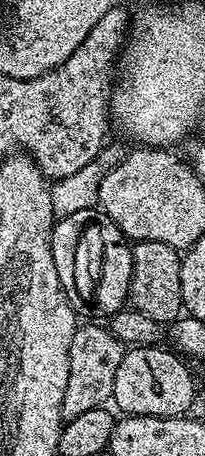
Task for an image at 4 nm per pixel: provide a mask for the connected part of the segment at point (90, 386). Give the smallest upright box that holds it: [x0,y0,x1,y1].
[62,324,124,420]

